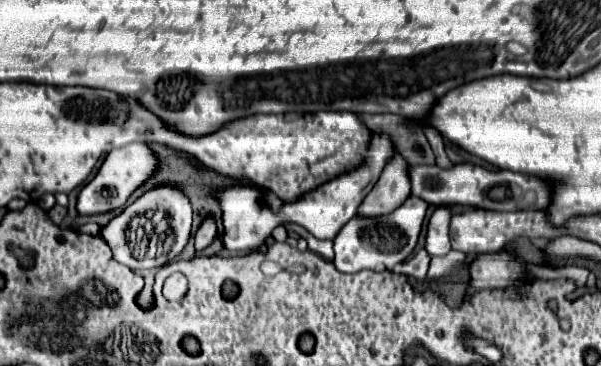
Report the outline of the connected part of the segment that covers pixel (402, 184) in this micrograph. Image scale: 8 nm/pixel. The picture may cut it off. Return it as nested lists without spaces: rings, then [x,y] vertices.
[[[395,151],[395,155],[385,163],[379,181],[369,191],[367,199],[361,203],[357,213],[363,217],[375,217],[381,213],[391,213],[409,195],[411,195],[409,165],[403,159],[403,155]]]

